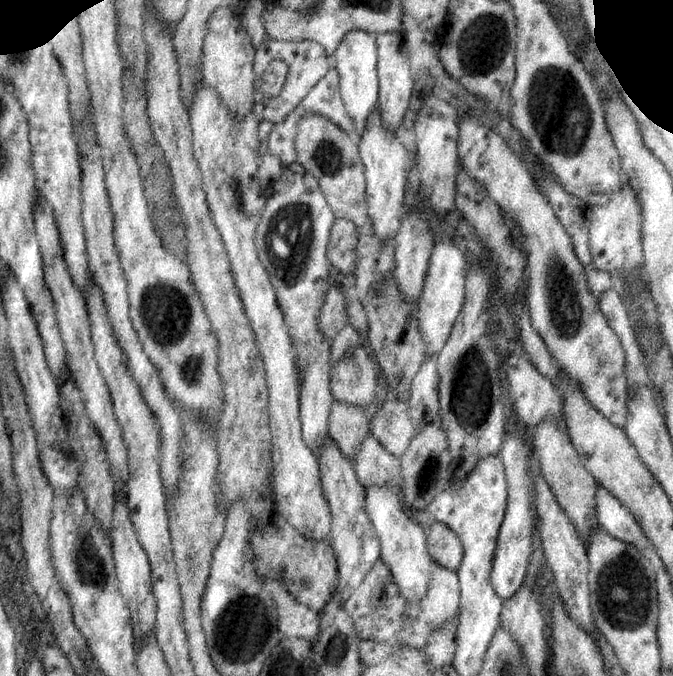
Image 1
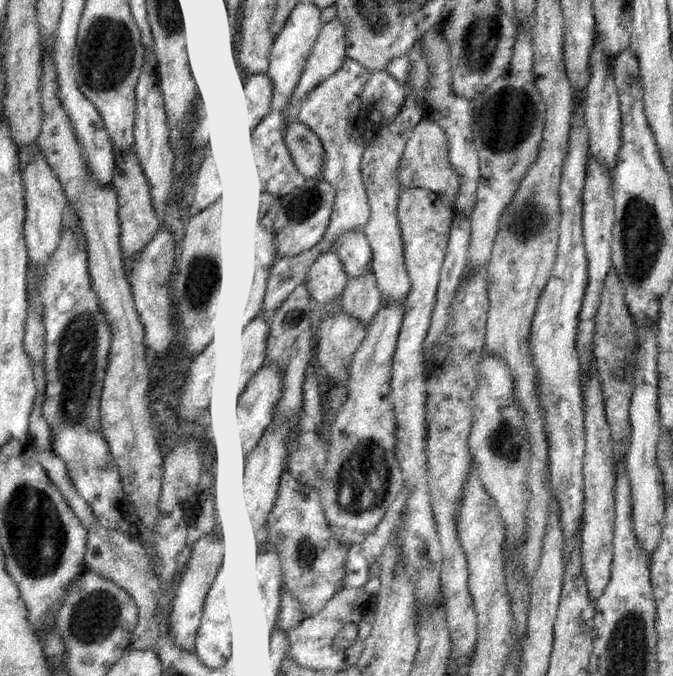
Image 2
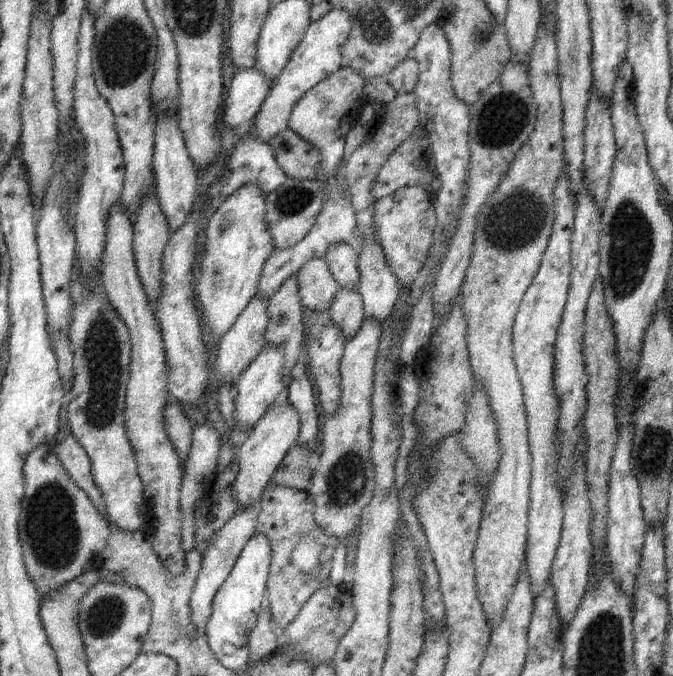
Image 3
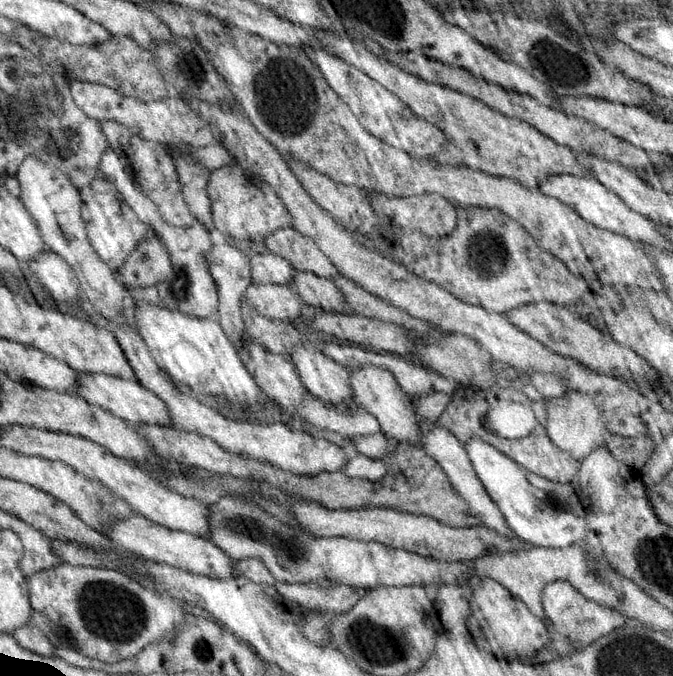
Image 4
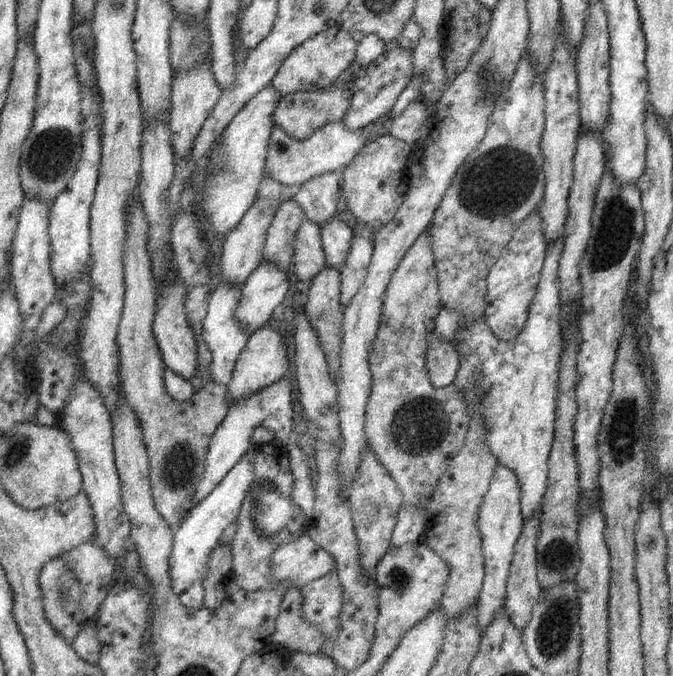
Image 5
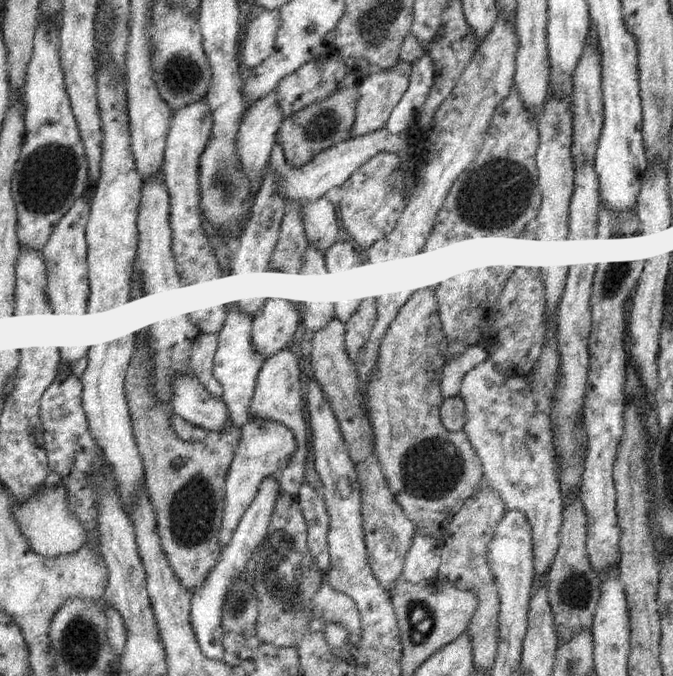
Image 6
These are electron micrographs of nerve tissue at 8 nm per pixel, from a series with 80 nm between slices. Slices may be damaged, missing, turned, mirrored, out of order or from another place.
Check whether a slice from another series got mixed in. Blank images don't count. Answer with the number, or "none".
none

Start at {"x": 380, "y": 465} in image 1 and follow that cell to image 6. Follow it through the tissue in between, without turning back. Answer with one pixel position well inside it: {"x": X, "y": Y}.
{"x": 343, "y": 261}

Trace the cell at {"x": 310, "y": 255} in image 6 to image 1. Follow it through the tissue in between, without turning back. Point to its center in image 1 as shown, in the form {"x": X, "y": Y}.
{"x": 390, "y": 427}

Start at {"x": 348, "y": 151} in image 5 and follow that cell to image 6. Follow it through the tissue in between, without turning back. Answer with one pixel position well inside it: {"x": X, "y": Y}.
{"x": 332, "y": 168}

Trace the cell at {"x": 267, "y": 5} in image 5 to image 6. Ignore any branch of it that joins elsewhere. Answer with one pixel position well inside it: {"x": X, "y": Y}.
{"x": 261, "y": 39}

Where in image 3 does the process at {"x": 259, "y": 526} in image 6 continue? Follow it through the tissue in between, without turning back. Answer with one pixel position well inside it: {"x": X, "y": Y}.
{"x": 236, "y": 613}

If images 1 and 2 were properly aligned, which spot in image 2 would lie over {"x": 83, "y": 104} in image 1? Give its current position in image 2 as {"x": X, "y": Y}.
{"x": 535, "y": 667}

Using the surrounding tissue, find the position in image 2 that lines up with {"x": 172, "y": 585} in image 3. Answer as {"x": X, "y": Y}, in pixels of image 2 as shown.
{"x": 159, "y": 586}

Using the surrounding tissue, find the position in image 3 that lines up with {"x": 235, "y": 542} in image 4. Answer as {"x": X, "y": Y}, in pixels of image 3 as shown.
{"x": 85, "y": 352}

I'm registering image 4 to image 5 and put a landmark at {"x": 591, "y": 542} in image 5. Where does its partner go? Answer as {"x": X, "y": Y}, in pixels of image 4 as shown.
{"x": 655, "y": 133}

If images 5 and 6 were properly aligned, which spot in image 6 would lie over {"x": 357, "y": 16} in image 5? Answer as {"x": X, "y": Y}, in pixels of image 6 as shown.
{"x": 349, "y": 35}

